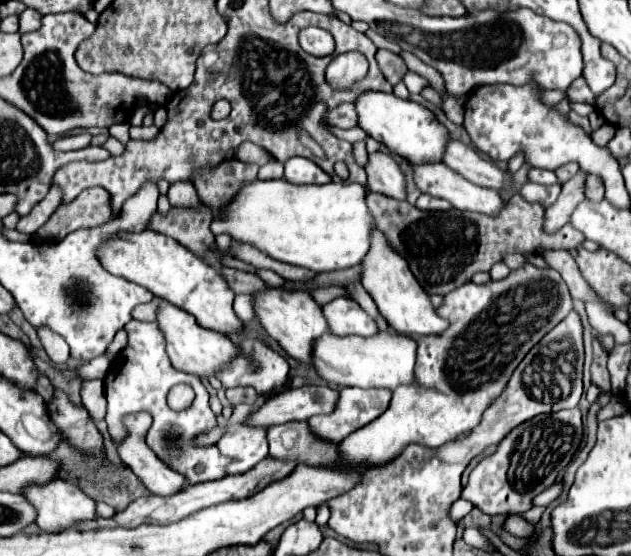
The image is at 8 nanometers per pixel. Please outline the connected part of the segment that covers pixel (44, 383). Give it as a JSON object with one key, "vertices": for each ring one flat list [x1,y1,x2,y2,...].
{"vertices":[[41,375,39,381,37,381,37,393,39,393,45,401,49,401,51,397,55,397,55,389,53,389,53,385,49,383,49,379,47,379,45,375]]}

